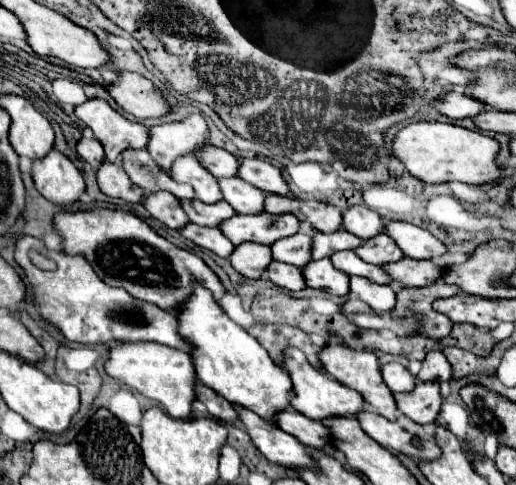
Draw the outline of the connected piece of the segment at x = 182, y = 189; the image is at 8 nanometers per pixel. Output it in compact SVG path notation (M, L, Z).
M124 150L122 166L128 172L130 180L144 190L144 194L168 190L180 200L192 200L194 190L188 184L174 182L152 158L146 150Z

